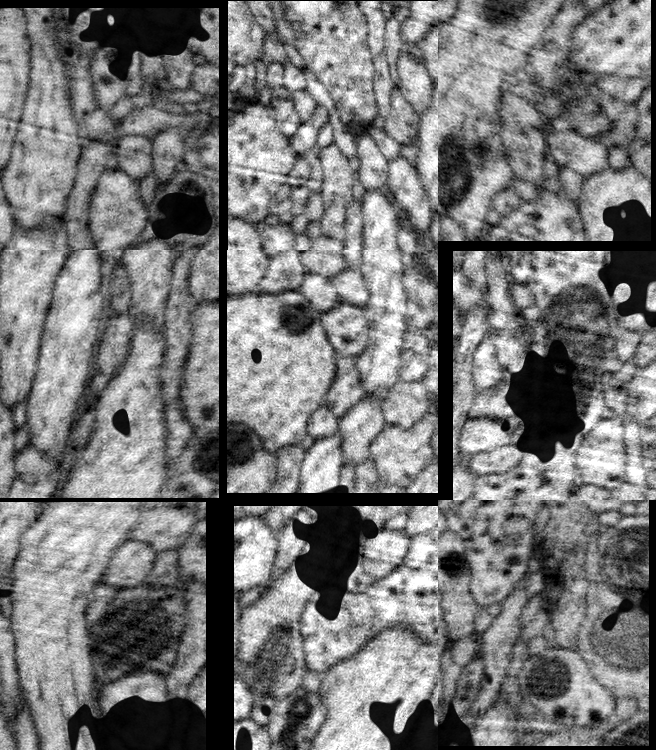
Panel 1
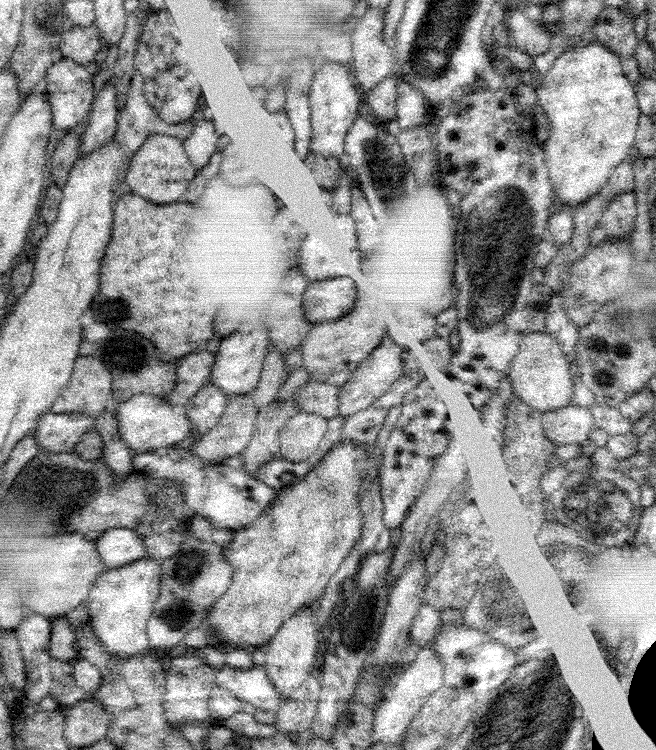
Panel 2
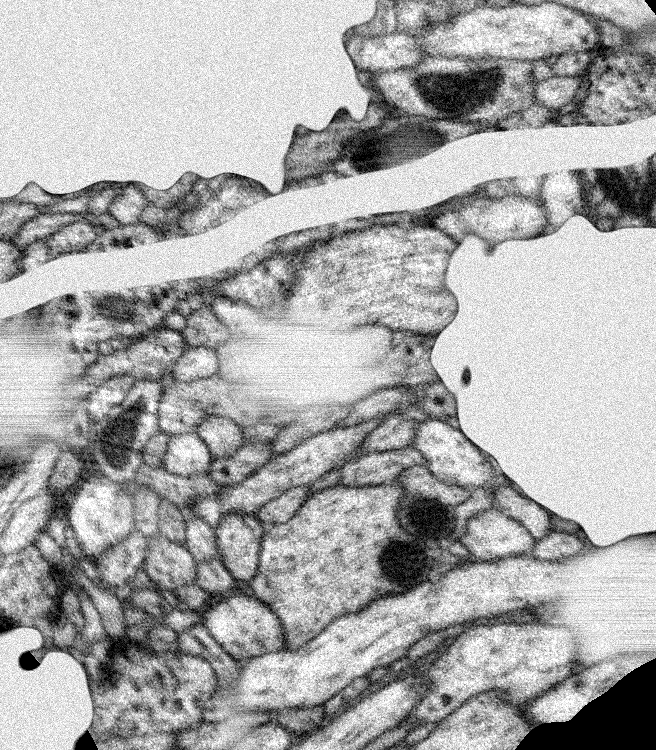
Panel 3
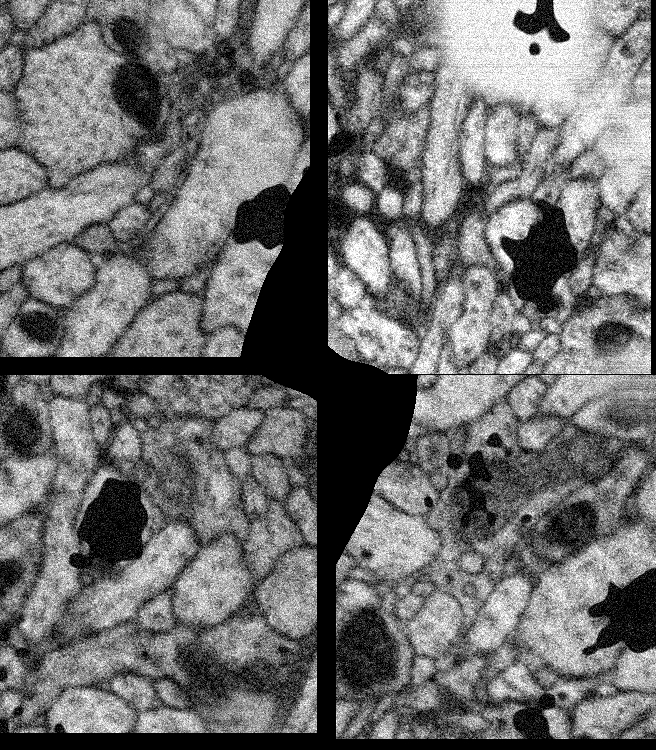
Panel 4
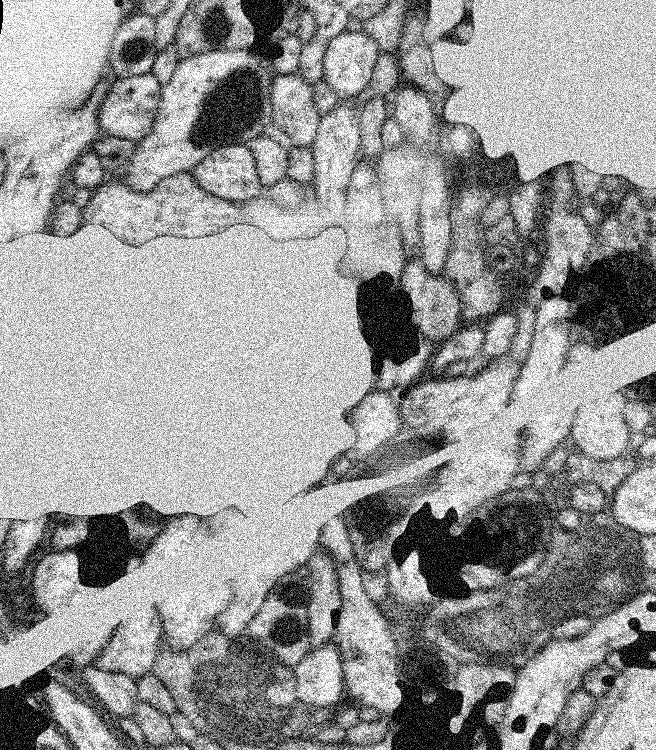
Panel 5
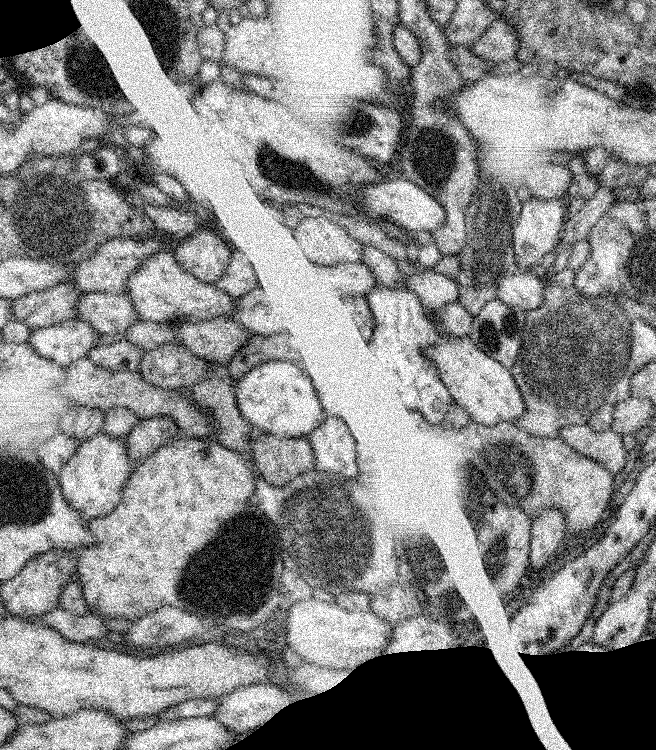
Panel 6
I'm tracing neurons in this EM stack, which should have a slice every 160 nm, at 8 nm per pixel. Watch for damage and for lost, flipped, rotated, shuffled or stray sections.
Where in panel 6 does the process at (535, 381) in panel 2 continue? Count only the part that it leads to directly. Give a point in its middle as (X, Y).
(253, 46)

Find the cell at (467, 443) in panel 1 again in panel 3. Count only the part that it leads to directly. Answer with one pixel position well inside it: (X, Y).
(199, 361)

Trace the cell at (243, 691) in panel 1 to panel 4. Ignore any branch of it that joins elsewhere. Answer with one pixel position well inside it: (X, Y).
(154, 615)

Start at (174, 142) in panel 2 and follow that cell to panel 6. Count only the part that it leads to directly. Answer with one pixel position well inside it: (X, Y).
(92, 479)

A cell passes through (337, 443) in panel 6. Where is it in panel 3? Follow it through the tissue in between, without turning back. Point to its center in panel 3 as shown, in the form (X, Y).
(527, 511)

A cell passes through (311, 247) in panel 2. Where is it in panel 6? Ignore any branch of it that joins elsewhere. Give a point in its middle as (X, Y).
(65, 342)

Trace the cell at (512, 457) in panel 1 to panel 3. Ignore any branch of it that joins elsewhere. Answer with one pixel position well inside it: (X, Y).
(203, 326)

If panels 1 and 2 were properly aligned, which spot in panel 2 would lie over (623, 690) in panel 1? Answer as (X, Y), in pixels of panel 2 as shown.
(515, 650)

